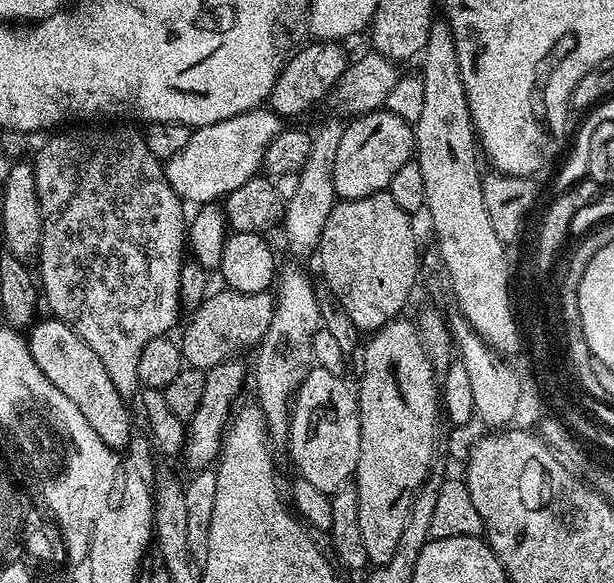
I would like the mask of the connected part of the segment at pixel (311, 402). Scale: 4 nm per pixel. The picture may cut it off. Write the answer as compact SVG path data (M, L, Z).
M311 366L308 377L294 395L290 409L288 448L297 474L312 481L316 489L327 493L339 491L354 478L360 457L360 417L358 397L353 386L345 383L342 375L328 369Z

